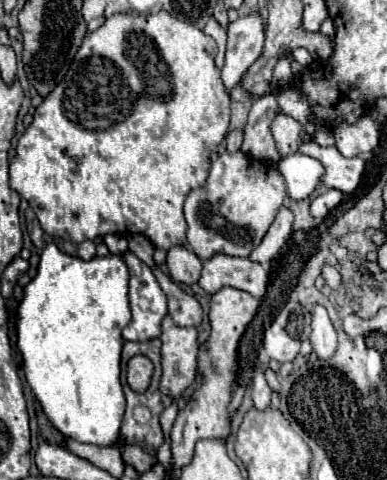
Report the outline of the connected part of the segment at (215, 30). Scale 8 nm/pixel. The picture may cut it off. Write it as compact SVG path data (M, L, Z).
M210 19L208 21L208 25L204 27L204 33L206 35L210 35L214 41L216 41L216 45L218 45L218 55L216 55L216 65L218 67L222 67L225 61L225 52L226 52L226 31L214 21L214 19Z

